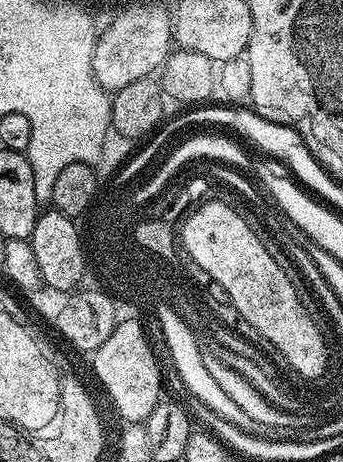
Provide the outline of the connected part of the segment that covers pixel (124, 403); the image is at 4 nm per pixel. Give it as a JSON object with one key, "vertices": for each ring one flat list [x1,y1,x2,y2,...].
{"vertices":[[125,319,114,326,113,332,107,337,97,351,92,352,93,371,97,374,96,382,102,388,111,390,114,396,113,408,122,416,125,423,144,423,149,418,151,409,161,402,163,392,161,392,161,371,157,368,157,359,153,356,153,347,149,344,149,339,145,336,145,331,141,328,141,323,137,319]]}

